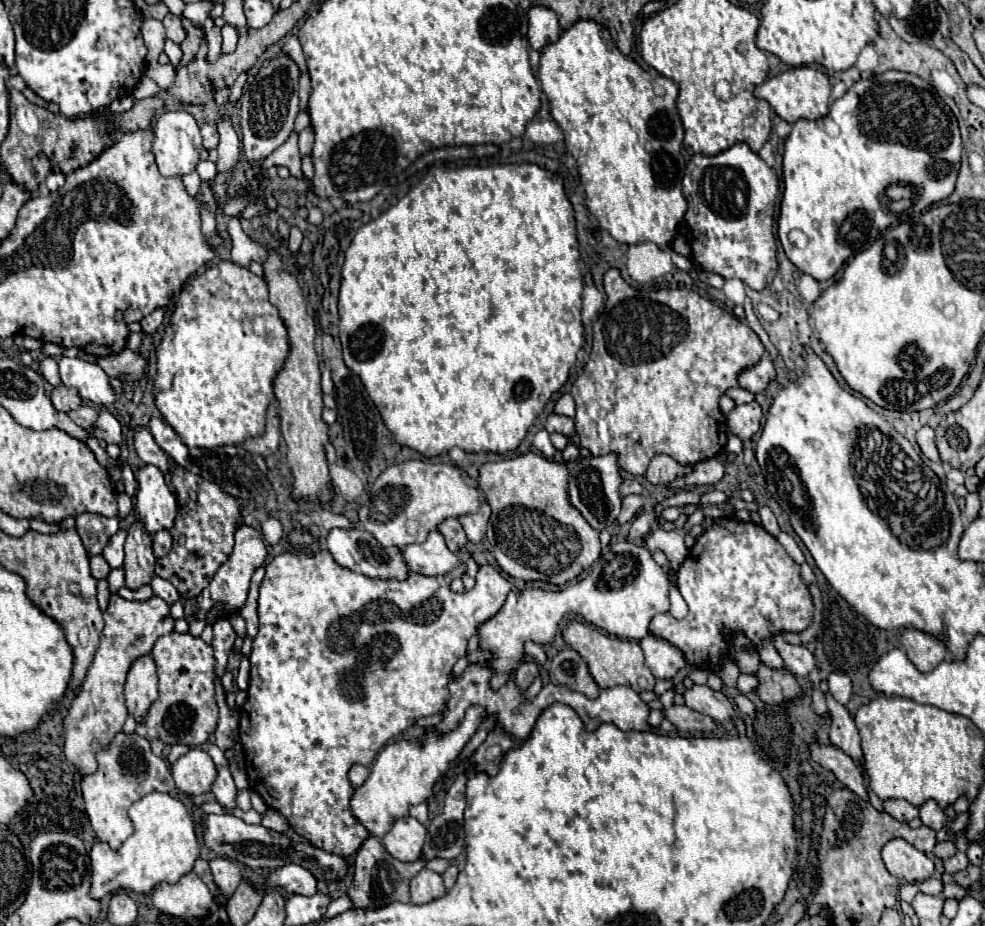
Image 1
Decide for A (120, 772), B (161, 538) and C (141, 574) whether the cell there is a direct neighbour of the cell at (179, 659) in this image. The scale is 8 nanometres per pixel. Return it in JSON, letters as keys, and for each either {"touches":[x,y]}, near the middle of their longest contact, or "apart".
{"A":{"touches":[142,736]},"B":"apart","C":"apart"}

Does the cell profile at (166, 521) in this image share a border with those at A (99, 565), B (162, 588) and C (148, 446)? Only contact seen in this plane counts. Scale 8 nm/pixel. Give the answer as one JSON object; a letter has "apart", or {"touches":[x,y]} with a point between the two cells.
{"A":"apart","B":"apart","C":{"touches":[156,467]}}

